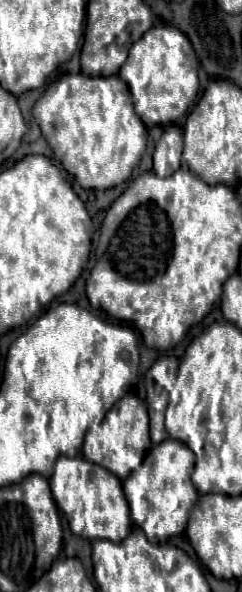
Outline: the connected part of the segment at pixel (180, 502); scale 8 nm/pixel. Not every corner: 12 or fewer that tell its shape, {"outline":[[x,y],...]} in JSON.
{"outline":[[173,438],[123,480],[151,544],[185,530],[195,454]]}

